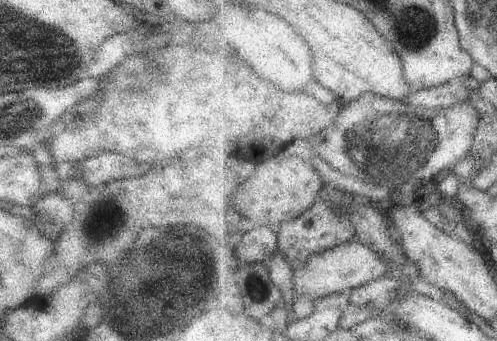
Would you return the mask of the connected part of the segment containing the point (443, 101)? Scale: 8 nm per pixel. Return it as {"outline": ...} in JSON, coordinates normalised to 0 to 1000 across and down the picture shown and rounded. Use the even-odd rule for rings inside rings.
{"outline":[[[918,229],[887,252],[841,261],[813,302],[863,317],[922,308],[930,296],[930,240],[928,229]]]}

